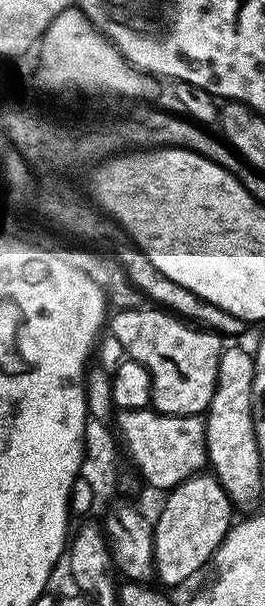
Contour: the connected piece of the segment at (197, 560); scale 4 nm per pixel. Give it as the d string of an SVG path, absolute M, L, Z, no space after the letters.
M212 474L190 476L175 488L169 489L165 496L166 501L158 512L158 521L155 519L152 524L154 575L159 585L167 584L162 586L170 589L192 579L194 572L213 561L215 552L232 527L232 505L228 494Z

